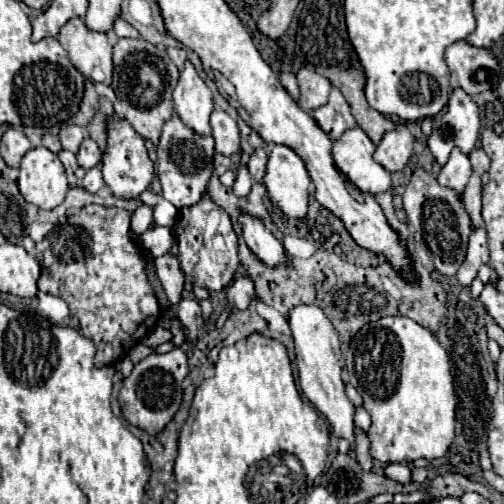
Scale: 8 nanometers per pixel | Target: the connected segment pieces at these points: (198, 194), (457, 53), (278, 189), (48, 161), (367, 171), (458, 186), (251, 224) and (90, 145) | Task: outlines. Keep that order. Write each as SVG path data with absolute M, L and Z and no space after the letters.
M172 113L172 119L164 123L156 155L158 155L156 173L158 181L162 183L162 197L172 205L176 205L178 209L192 207L194 203L198 203L204 197L208 181L214 173L214 155L216 155L214 139L198 135L176 113Z
M466 41L448 47L444 57L450 67L452 89L460 87L468 95L492 89L494 81L502 75L502 65L496 55L484 49L468 47Z
M274 145L268 155L264 185L274 207L284 215L300 219L308 211L310 177L304 161L286 145Z
M46 147L30 149L20 165L18 187L28 203L40 209L58 207L68 191L66 171L58 155Z
M360 127L348 129L334 141L334 161L340 171L354 183L362 193L382 193L390 189L390 173L380 167L372 155L376 145Z
M452 151L448 163L440 169L438 183L444 185L444 187L454 189L462 197L470 173L472 173L472 167L470 167L468 157L464 153L460 153L460 151Z
M242 215L240 223L244 231L244 241L258 259L262 259L266 265L286 263L282 243L274 237L274 233L268 227L264 227L258 219L248 215Z
M86 137L86 139L82 141L78 153L76 153L76 159L78 159L78 165L80 165L80 167L86 167L86 169L96 167L96 165L100 163L100 159L102 159L102 153L100 153L96 141L92 141L90 137Z

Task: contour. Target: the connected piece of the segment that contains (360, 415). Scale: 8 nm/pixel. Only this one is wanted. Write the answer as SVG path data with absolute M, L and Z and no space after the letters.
M358 407L358 409L356 409L356 415L354 415L354 425L356 425L358 429L362 429L364 433L368 431L368 427L370 427L370 415L368 415L368 411L366 411L364 407Z

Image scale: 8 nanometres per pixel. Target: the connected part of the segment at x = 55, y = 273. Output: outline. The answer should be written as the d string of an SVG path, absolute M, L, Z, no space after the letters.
M88 205L84 209L80 209L76 215L68 217L66 225L58 225L56 229L52 229L38 245L36 245L36 251L38 251L38 259L40 259L40 267L42 267L42 277L40 277L40 283L38 283L38 291L42 293L50 293L54 297L60 297L68 303L70 307L70 315L78 317L80 319L80 331L84 337L90 337L98 351L96 351L96 367L104 367L104 365L114 365L118 363L128 351L130 347L134 347L136 343L140 343L158 323L158 315L160 315L160 307L158 307L158 301L156 301L156 295L154 295L154 289L148 281L148 275L146 275L146 257L142 253L142 249L138 247L138 243L134 239L130 239L130 211L126 209L106 209L106 207L100 207L100 205Z

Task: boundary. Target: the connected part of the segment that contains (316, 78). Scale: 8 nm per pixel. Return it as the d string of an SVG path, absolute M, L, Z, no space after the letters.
M306 67L296 73L296 79L300 85L300 107L304 111L312 111L328 101L328 95L332 89L328 79L324 79L322 75L318 75L316 71L310 71Z

